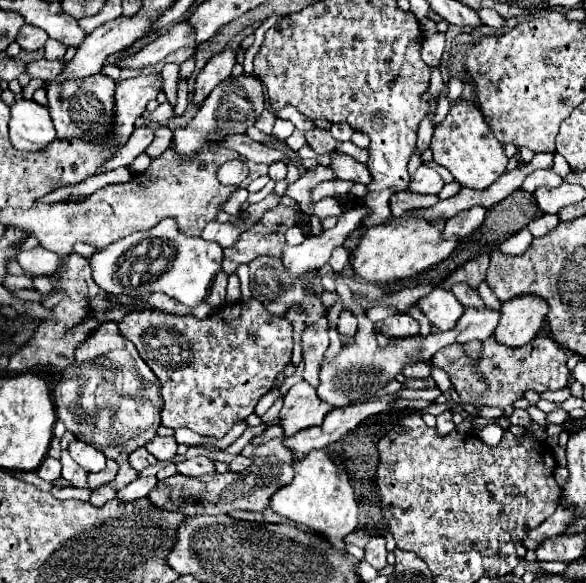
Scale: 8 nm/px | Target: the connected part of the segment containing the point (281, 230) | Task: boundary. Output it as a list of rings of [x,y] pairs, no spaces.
[[[277,206],[251,228],[247,230],[231,248],[225,248],[223,270],[235,274],[241,264],[249,264],[257,256],[281,258],[285,246],[285,230],[297,226],[301,208],[297,206]]]

